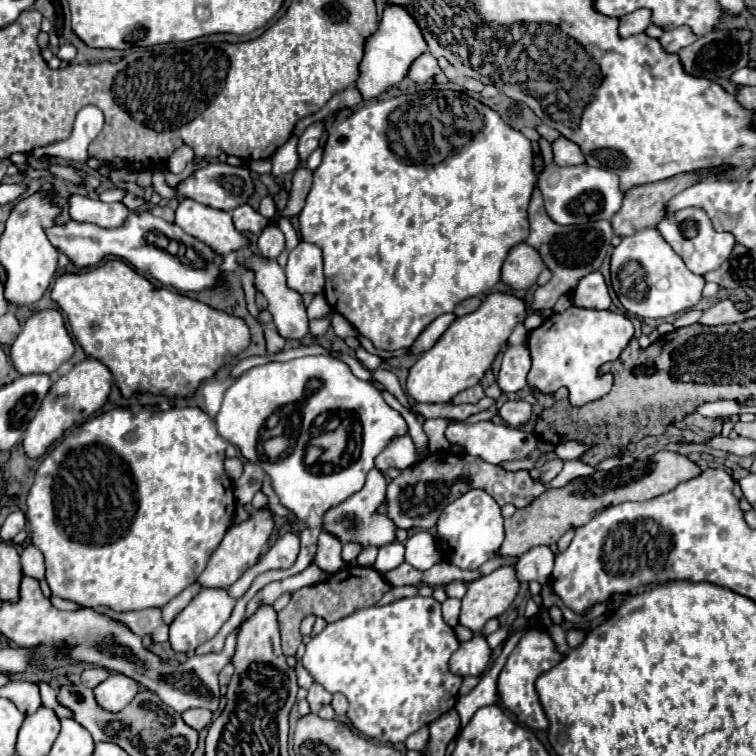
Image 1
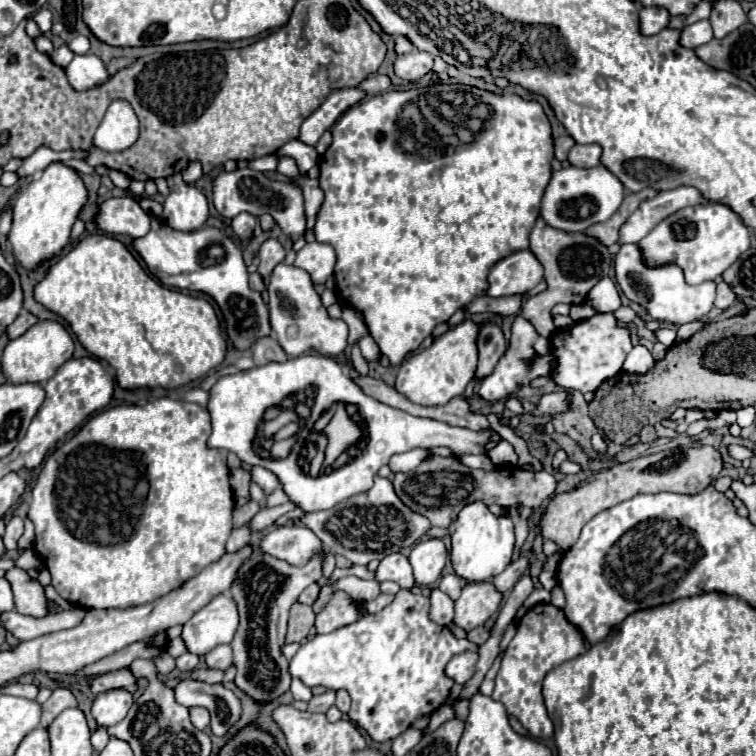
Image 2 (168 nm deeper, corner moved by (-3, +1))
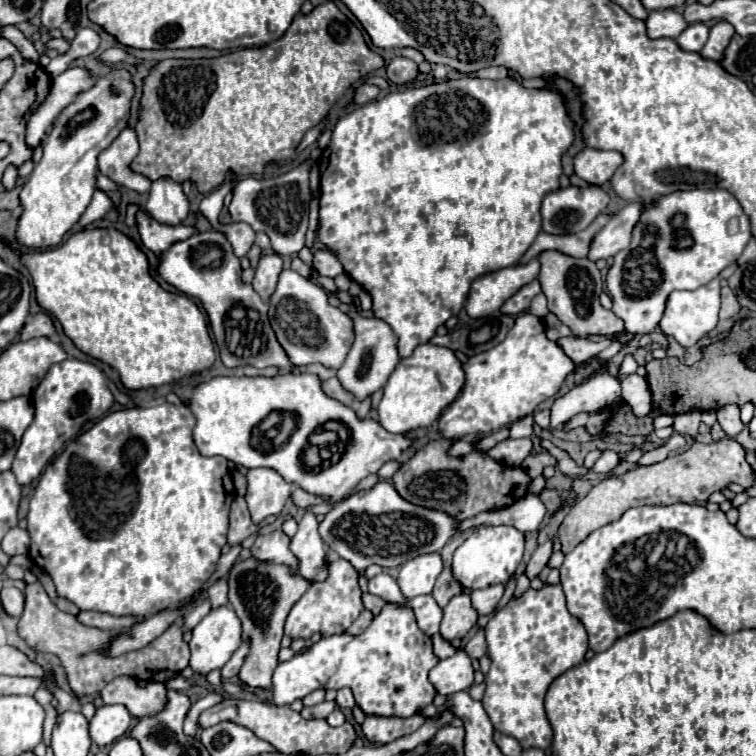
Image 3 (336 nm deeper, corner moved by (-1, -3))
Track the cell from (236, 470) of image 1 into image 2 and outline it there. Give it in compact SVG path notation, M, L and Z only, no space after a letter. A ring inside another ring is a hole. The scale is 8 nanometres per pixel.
M235 468L235 470L231 470L229 480L231 480L231 488L233 488L235 496L249 500L249 482L251 482L249 470L247 468Z

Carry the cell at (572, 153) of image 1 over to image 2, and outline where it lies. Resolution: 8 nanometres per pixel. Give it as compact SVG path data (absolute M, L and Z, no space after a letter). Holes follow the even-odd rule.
M575 144L569 150L569 164L577 166L577 168L591 168L599 164L599 156L601 156L601 148L597 144Z

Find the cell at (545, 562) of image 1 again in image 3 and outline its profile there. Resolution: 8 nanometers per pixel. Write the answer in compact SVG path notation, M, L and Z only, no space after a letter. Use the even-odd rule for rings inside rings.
M503 584L501 586L487 586L485 590L473 590L469 594L473 610L479 616L489 616L497 608L497 604L499 604L499 600L503 596L503 590L505 590Z

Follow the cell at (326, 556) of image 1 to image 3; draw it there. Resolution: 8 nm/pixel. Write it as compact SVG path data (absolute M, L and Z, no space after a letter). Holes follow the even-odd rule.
M255 558L235 562L229 572L229 602L237 612L243 624L243 638L251 640L249 658L239 672L241 682L253 688L271 688L271 676L277 668L277 652L281 649L283 624L293 604L309 588L309 582L303 576L293 578L289 570L273 562L257 562Z

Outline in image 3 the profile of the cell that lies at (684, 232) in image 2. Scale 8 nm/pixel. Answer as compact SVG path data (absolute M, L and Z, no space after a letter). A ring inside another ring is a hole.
M677 190L647 200L633 228L631 244L615 254L605 278L613 312L625 322L625 332L653 332L673 290L695 290L709 284L741 256L749 238L749 218L727 190Z

